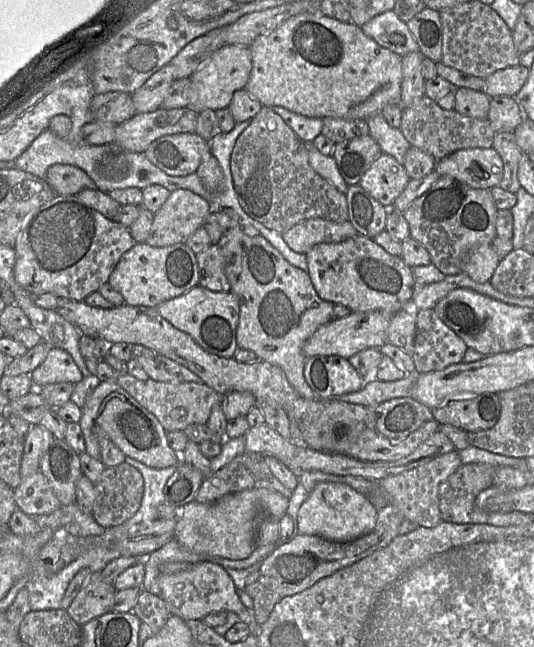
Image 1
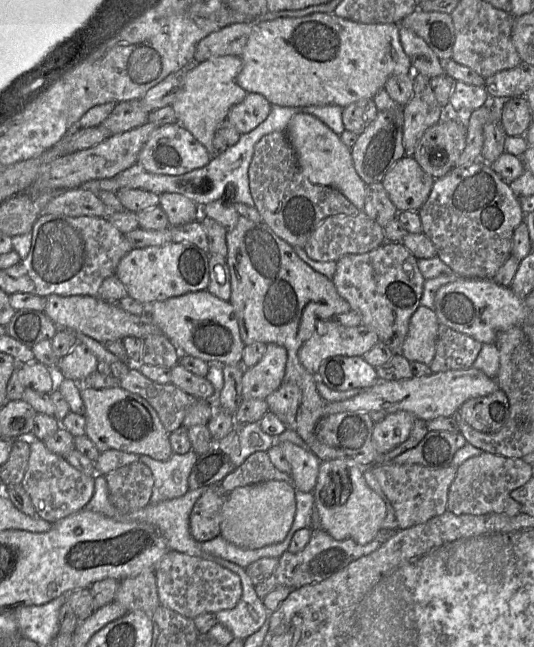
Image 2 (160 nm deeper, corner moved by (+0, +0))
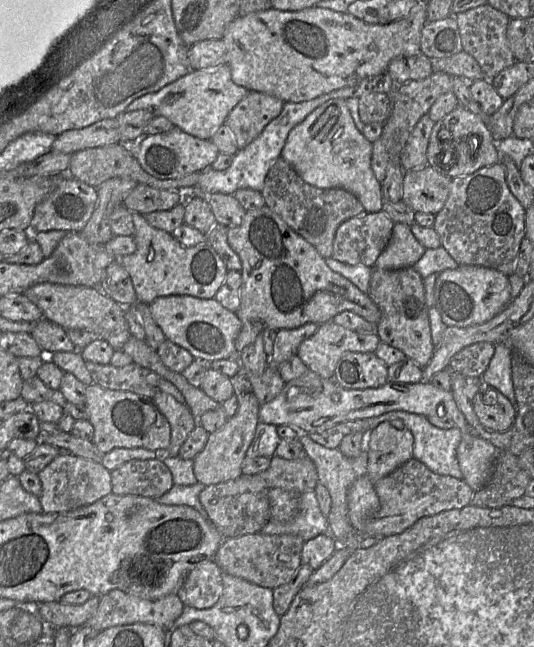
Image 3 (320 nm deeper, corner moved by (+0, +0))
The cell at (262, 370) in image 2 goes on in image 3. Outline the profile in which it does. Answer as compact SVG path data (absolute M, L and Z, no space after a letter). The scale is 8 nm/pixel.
M308 323L294 329L280 329L277 331L274 347L269 358L269 367L279 367L293 355L297 355L302 341L312 336L320 324Z

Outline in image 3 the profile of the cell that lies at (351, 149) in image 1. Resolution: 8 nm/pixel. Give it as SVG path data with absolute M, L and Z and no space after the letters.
M433 72L425 79L408 81L402 85L395 86L394 90L392 90L392 92L390 93L391 111L389 117L384 122L382 134L380 138L373 143L372 149L371 168L379 182L382 182L384 176L386 176L386 170L390 159L392 157L401 156L401 152L419 119L423 115L429 113L430 107L440 95L447 92L452 92L454 77L456 76L451 76L444 72Z

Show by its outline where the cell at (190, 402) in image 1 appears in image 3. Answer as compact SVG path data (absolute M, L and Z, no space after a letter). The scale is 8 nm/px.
M161 390L154 395L153 402L166 417L171 427L170 445L165 454L177 456L181 445L198 424L198 419L192 415L184 402L179 402L172 395Z

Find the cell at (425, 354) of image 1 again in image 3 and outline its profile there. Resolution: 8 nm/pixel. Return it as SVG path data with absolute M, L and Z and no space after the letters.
M479 342L463 348L451 358L448 370L465 377L481 378L494 355L495 344Z

